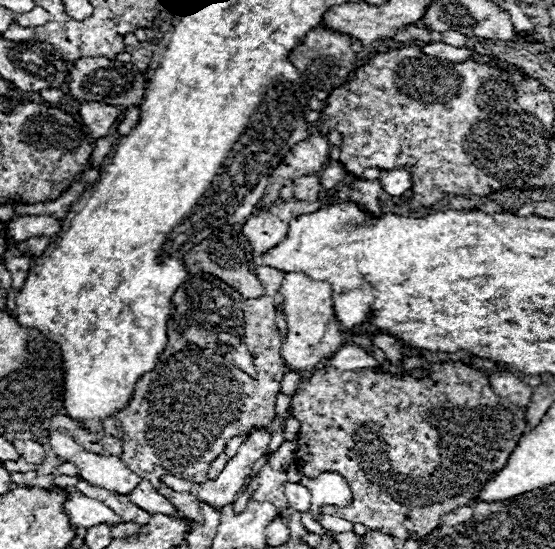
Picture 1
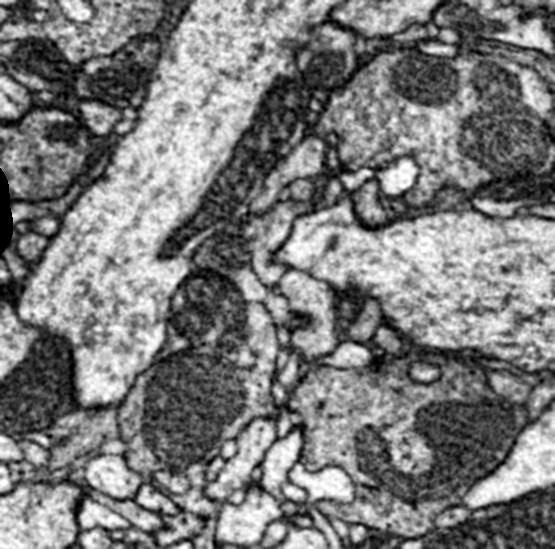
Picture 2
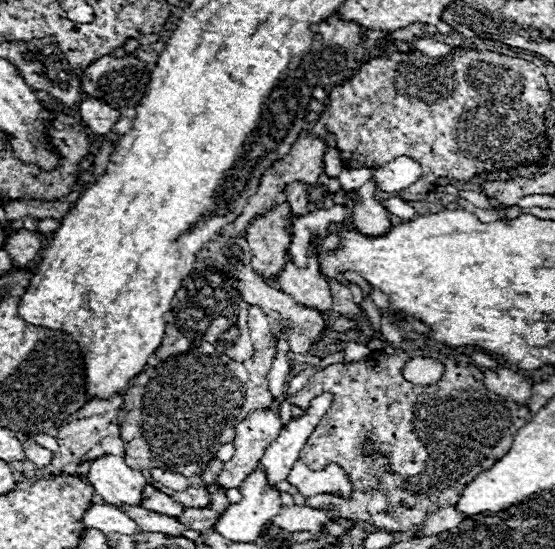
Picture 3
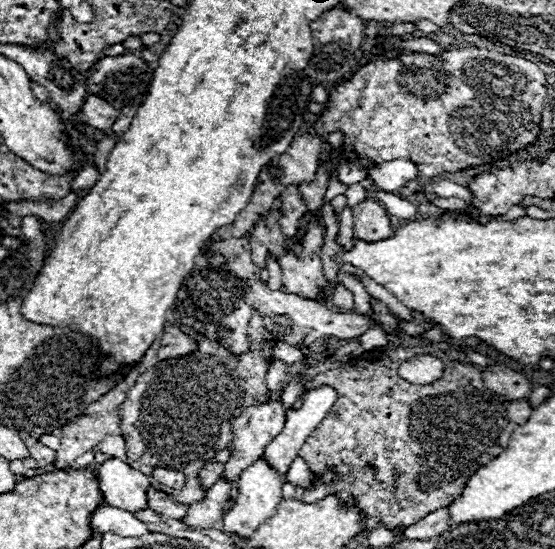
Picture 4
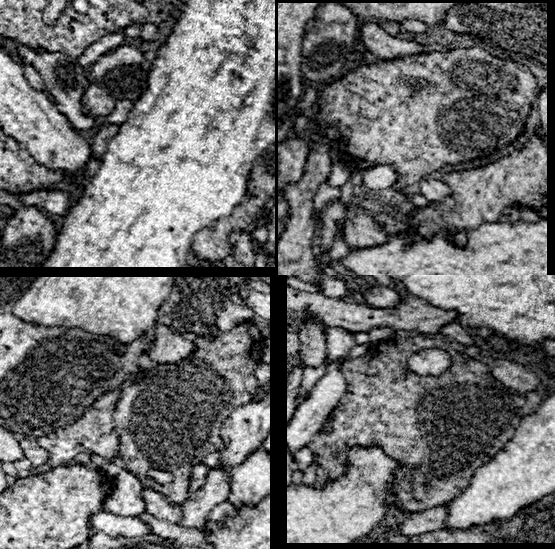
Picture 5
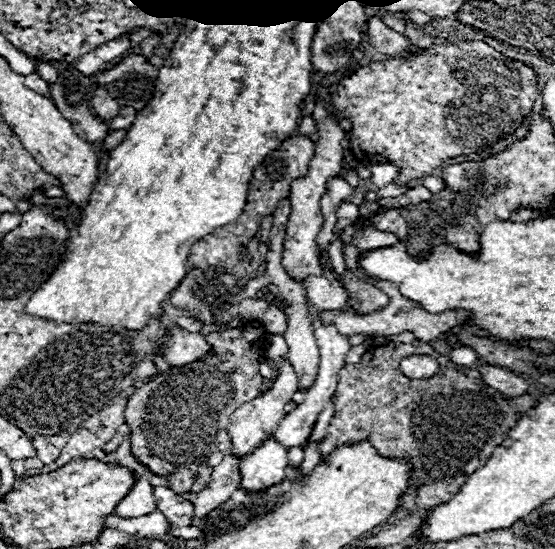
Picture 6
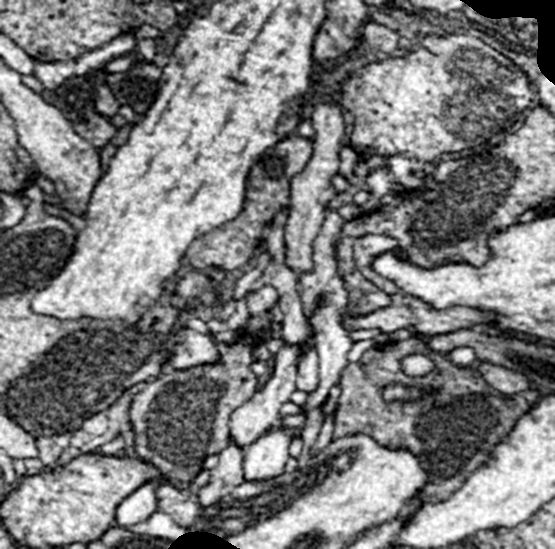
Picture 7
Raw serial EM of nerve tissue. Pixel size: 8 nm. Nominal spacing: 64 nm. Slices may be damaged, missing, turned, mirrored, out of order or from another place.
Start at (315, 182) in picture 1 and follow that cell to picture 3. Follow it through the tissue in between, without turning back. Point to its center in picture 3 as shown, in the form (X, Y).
(296, 194)

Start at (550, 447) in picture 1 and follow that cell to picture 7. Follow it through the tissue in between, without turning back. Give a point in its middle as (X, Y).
(530, 466)

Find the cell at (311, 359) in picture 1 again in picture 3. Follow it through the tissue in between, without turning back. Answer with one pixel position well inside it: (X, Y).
(307, 286)

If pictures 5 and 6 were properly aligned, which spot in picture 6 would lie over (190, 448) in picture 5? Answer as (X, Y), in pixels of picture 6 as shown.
(198, 446)

